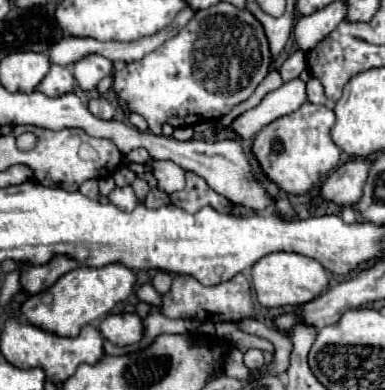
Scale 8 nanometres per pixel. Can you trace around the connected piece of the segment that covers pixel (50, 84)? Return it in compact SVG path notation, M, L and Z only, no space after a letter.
M51 66L49 74L43 78L37 90L41 90L49 98L57 98L61 94L67 94L75 88L75 78L71 68L67 66Z

